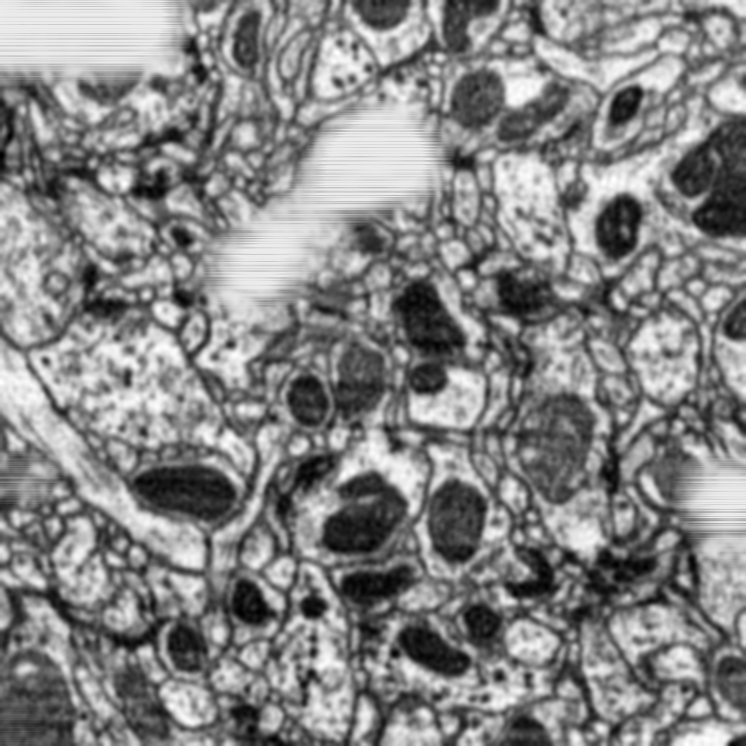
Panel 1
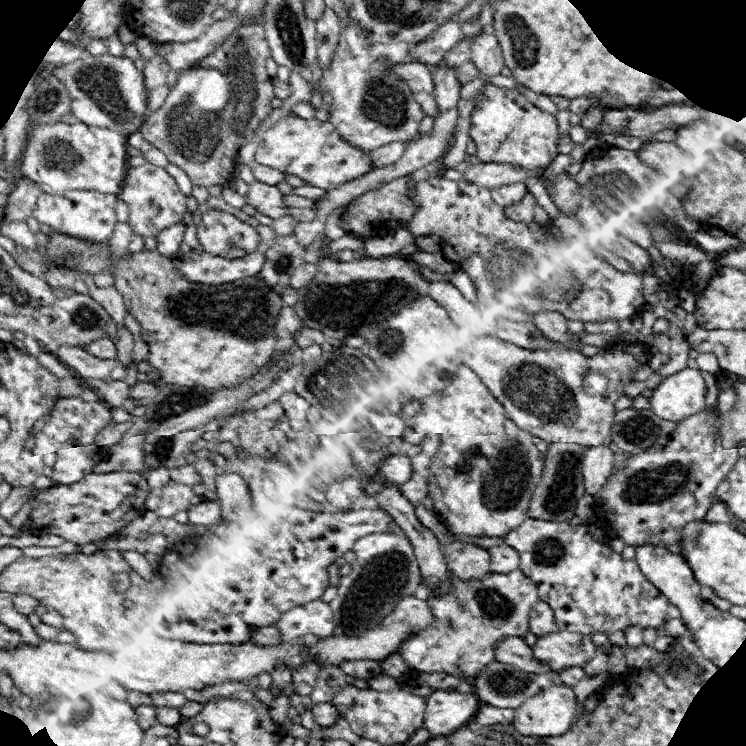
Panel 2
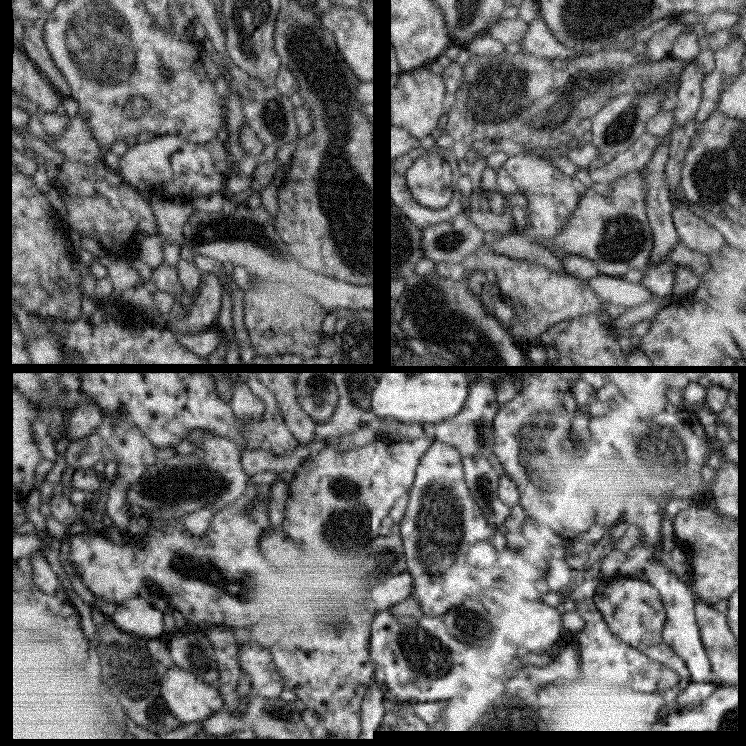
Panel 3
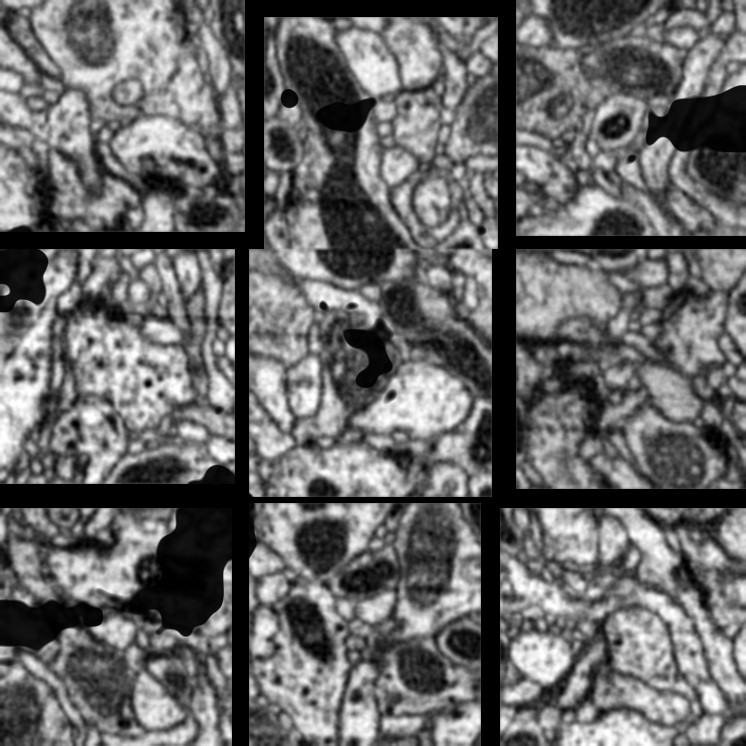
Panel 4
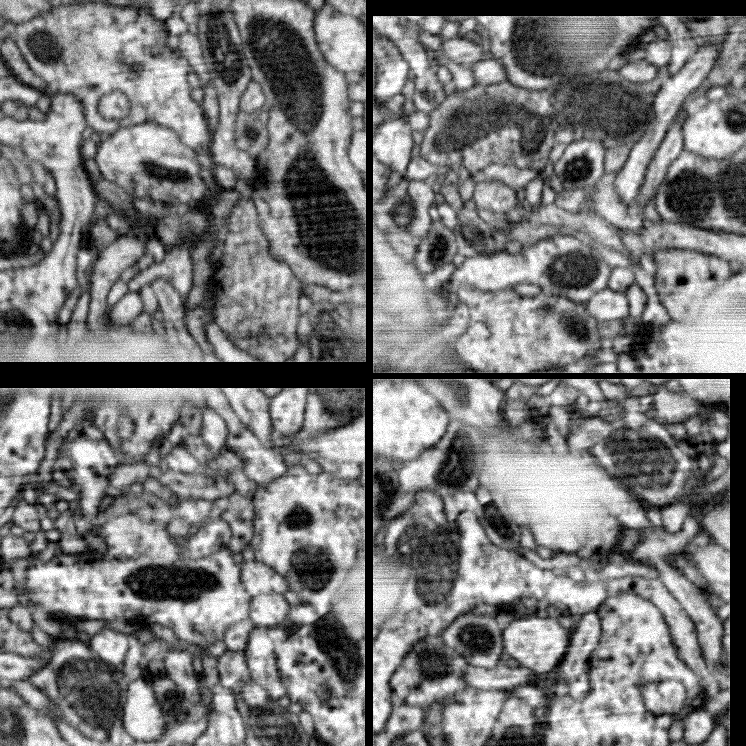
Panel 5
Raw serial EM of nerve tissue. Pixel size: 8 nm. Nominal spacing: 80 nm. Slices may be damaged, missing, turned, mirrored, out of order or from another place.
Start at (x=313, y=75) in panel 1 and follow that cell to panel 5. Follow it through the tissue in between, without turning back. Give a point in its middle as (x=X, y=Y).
(x=345, y=43)

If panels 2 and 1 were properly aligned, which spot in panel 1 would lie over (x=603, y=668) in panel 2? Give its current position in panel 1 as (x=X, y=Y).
(x=253, y=721)

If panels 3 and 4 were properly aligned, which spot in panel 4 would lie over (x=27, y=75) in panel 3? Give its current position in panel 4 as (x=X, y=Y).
(x=14, y=62)

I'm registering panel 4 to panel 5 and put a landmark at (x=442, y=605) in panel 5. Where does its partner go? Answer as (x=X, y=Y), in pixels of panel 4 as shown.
(x=430, y=614)

